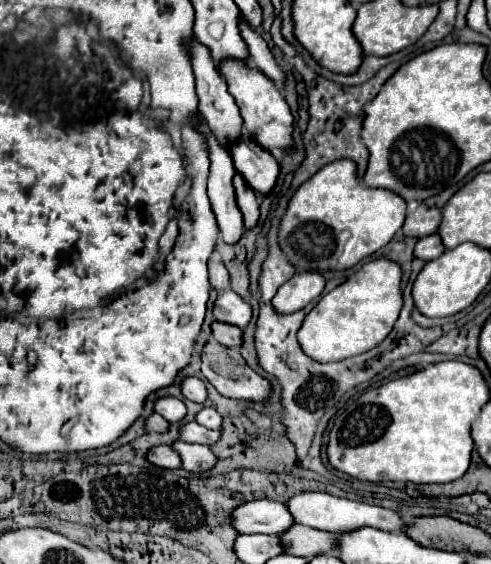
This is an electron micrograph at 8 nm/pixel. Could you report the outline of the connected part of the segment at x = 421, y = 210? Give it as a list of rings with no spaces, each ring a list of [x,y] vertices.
[[[419,204],[415,212],[407,214],[403,224],[403,234],[423,238],[423,236],[435,234],[439,230],[439,224],[441,224],[441,210]]]

